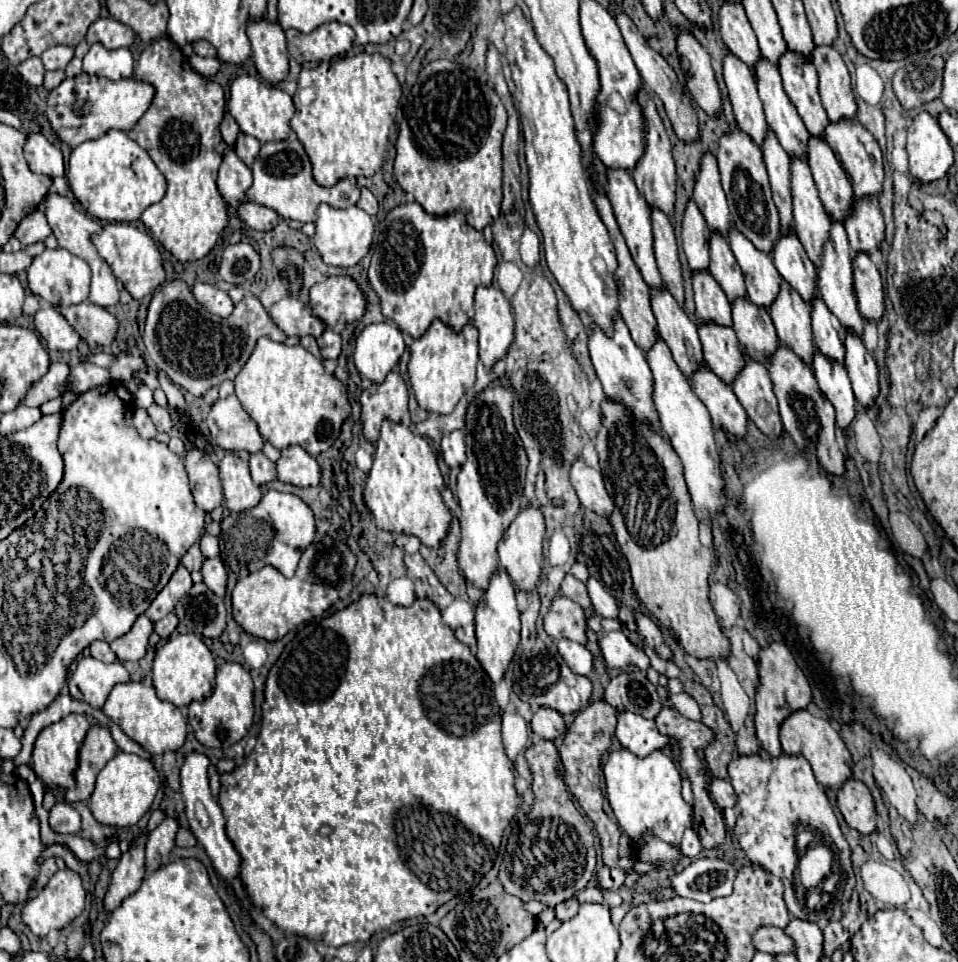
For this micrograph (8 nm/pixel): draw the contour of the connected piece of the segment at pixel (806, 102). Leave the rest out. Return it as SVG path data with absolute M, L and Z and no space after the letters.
M786 52L780 60L780 76L784 82L784 90L790 102L796 106L810 136L824 138L824 130L830 120L820 102L816 68L804 62L794 52Z

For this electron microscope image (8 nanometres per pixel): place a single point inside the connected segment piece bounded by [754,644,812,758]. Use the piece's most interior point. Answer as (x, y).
(783, 689)

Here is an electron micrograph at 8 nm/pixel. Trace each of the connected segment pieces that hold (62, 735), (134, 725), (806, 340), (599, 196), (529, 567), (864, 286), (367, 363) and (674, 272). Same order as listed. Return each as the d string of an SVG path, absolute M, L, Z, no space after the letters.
M68 714L60 722L46 726L38 734L38 738L34 742L34 750L32 750L32 768L34 768L36 776L40 780L44 780L50 788L70 788L74 784L72 772L76 768L78 750L82 746L82 740L84 740L88 728L90 728L90 722L82 714Z
M126 682L126 684L116 684L102 708L102 712L122 728L122 732L138 742L148 754L158 756L164 752L174 752L178 750L188 732L188 722L186 716L182 714L180 708L176 708L170 702L164 702L156 696L156 690L152 686L144 686L142 682Z
M786 282L780 286L780 294L770 308L772 322L776 326L780 344L792 350L808 368L812 368L814 360L814 340L812 340L812 324L810 324L810 306L804 304Z
M598 188L594 192L594 202L596 202L596 208L600 212L600 218L604 222L604 226L608 228L608 234L612 238L612 244L614 244L614 250L616 250L616 258L618 258L618 270L616 270L616 282L618 282L618 300L620 300L620 316L622 320L626 322L630 334L632 334L632 340L636 342L636 346L642 350L642 352L648 352L656 340L658 340L658 332L656 332L656 318L654 318L654 312L652 312L652 304L650 304L650 288L648 284L644 282L644 278L640 276L640 270L636 268L626 244L624 244L624 238L620 234L620 228L616 224L616 218L614 218L614 212L612 212L612 206L604 194L602 188Z
M524 506L524 510L518 512L514 522L508 526L508 530L502 534L498 542L498 556L500 556L500 566L506 568L508 576L512 578L514 584L518 584L520 590L534 590L536 582L540 578L542 570L542 546L544 546L544 516L538 508L534 506Z
M864 252L854 254L854 290L860 314L870 322L880 322L884 316L884 286L880 272Z
M368 324L356 338L354 364L360 376L382 382L404 352L402 332L394 324Z
M652 210L652 228L654 228L654 254L656 254L656 264L662 274L662 280L680 304L684 308L684 280L682 280L682 268L678 260L678 248L676 248L676 238L674 238L674 228L660 210Z

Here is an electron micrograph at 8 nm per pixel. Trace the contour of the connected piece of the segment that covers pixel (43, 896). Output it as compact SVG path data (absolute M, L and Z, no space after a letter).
M64 868L52 876L52 880L36 898L26 902L22 910L22 920L36 936L46 938L50 930L62 930L68 924L72 924L84 912L84 904L86 904L86 890L82 886L80 876L70 868Z

